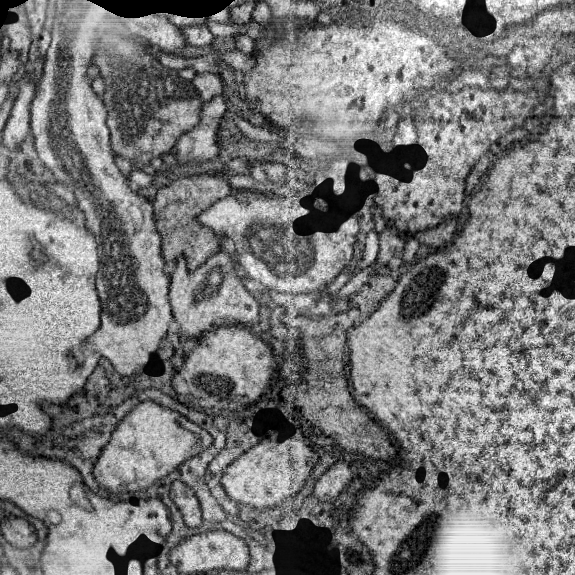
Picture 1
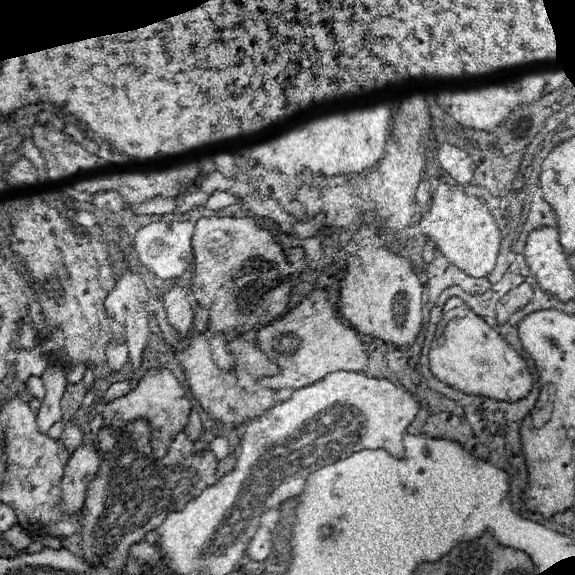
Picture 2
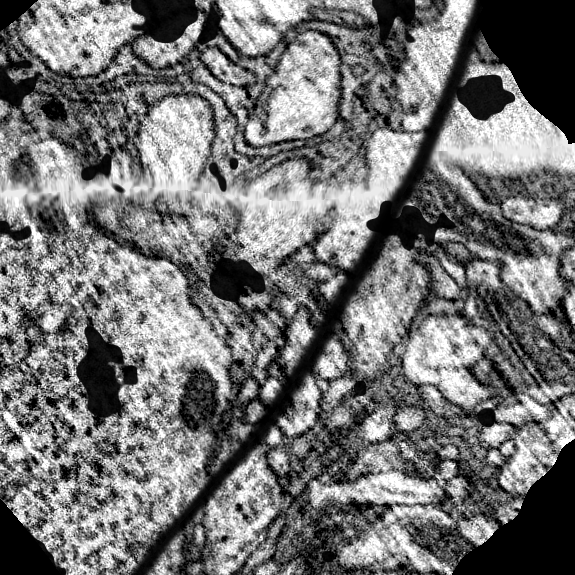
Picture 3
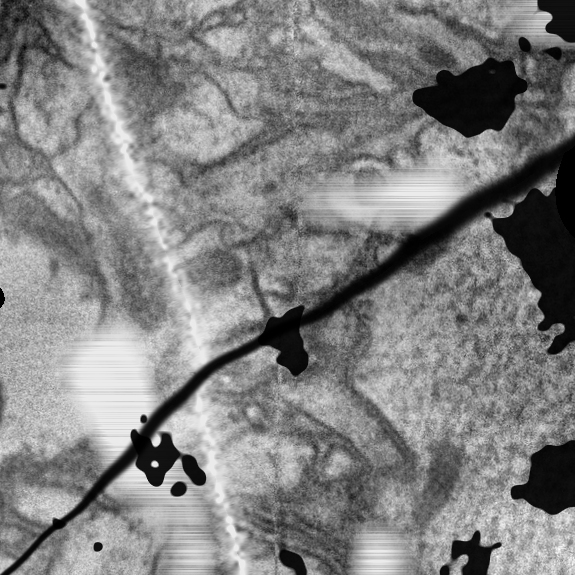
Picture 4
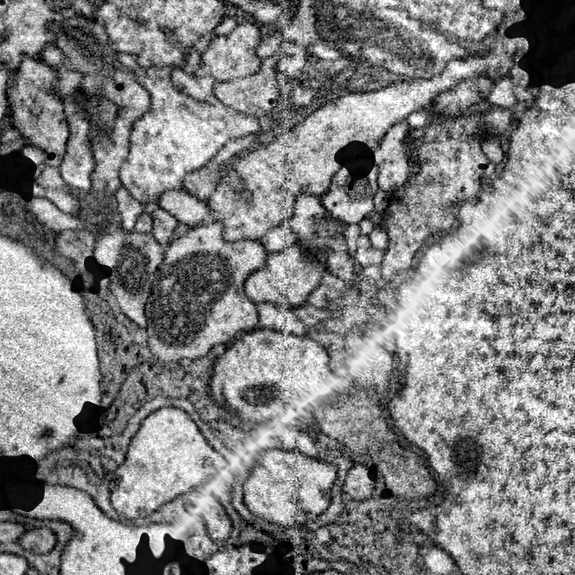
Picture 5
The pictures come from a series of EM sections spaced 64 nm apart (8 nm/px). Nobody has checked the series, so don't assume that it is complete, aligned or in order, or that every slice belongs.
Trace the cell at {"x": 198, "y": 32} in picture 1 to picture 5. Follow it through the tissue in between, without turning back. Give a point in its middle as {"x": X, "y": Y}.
{"x": 230, "y": 57}

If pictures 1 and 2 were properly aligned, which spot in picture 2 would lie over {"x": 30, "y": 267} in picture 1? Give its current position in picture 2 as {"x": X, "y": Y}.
{"x": 347, "y": 537}

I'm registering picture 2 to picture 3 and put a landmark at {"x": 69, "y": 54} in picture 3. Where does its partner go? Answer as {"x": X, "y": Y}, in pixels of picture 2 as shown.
{"x": 566, "y": 156}

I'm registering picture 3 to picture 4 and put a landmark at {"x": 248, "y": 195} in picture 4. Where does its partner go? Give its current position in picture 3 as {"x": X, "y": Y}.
{"x": 365, "y": 320}

